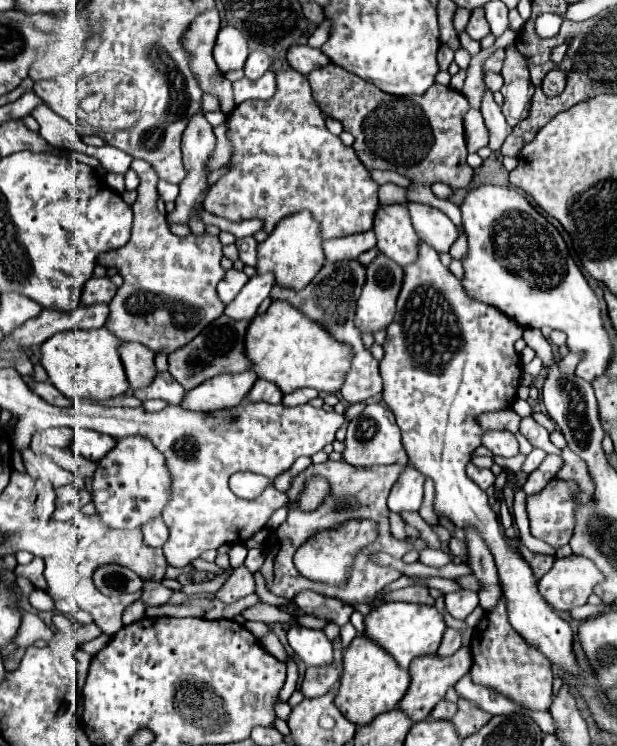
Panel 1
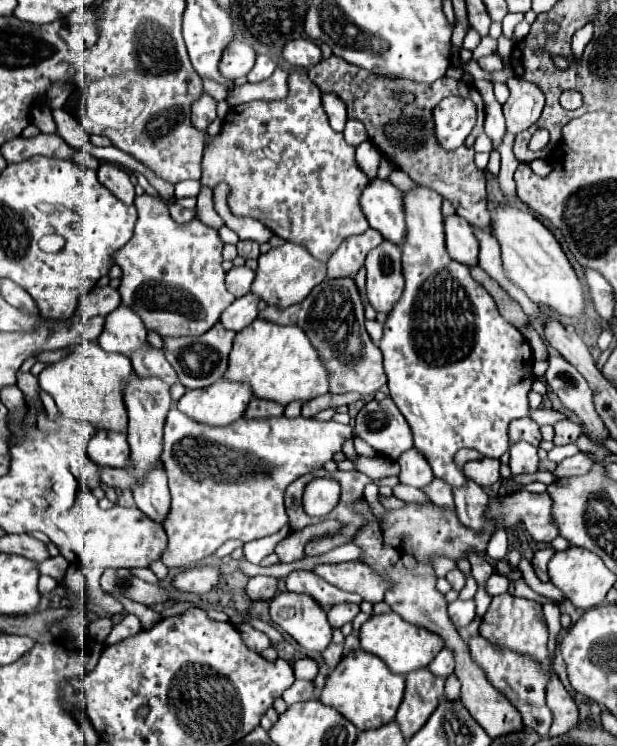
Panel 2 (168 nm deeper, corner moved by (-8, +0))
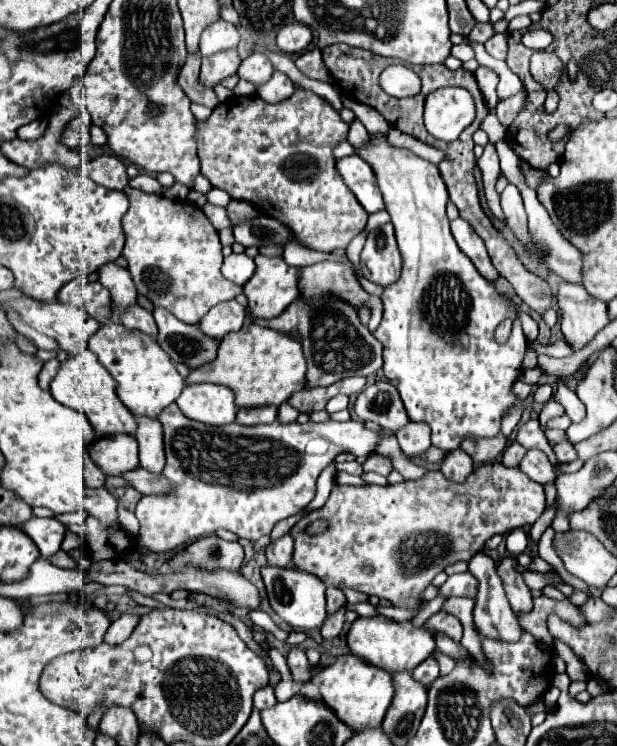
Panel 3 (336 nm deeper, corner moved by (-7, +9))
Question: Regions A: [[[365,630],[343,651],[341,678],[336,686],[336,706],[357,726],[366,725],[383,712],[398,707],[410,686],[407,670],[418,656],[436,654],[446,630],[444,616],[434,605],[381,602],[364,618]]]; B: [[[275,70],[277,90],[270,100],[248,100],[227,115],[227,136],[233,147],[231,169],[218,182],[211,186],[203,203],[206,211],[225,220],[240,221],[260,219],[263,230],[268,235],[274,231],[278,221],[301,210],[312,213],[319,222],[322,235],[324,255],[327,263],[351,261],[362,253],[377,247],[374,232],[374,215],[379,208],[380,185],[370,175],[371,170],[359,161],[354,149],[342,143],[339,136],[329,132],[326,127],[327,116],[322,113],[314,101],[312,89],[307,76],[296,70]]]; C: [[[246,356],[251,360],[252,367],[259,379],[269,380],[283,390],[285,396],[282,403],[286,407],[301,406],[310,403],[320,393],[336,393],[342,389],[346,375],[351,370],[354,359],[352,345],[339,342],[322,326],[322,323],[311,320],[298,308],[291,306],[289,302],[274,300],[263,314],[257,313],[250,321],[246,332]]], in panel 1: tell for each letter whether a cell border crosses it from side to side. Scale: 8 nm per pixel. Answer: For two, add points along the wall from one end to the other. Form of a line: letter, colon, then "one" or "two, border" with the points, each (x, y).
A: two, border (363, 634), (381, 645), (401, 667), (406, 669)
B: two, border (373, 229), (348, 234), (323, 240)
C: two, border (319, 393), (313, 387), (302, 386), (285, 394)

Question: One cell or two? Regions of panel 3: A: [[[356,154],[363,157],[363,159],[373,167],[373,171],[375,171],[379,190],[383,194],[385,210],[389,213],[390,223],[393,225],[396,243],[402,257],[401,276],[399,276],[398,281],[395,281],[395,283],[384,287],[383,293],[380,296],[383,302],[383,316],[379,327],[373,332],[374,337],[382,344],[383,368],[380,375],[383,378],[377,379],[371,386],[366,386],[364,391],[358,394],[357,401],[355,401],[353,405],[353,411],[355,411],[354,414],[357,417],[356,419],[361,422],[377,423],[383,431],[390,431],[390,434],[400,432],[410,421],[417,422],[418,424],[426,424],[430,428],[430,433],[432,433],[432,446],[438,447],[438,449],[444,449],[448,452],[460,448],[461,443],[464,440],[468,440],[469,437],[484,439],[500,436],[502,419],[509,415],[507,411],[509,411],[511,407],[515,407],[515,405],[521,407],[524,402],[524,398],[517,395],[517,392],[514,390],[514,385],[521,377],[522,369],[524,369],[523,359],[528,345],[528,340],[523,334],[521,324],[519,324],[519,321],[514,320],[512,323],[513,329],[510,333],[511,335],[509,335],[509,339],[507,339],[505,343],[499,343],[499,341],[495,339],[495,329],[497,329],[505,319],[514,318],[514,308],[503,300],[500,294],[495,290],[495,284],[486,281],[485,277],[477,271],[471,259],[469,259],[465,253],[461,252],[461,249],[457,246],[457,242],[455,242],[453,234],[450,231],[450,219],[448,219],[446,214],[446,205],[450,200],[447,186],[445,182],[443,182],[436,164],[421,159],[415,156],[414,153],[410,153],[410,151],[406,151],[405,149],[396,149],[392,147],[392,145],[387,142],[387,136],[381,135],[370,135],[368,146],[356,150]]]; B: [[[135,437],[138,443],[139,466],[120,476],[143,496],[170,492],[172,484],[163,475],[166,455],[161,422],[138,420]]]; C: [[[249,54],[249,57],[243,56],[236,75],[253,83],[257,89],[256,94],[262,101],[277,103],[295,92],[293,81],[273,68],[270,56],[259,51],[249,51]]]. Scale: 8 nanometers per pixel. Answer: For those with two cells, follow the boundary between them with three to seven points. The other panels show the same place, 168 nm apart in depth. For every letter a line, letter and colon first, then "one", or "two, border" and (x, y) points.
A: two, border (382, 378), (394, 382), (396, 391), (410, 420)
B: two, border (139, 466), (155, 475), (162, 474)
C: two, border (275, 69), (264, 83), (256, 86)

